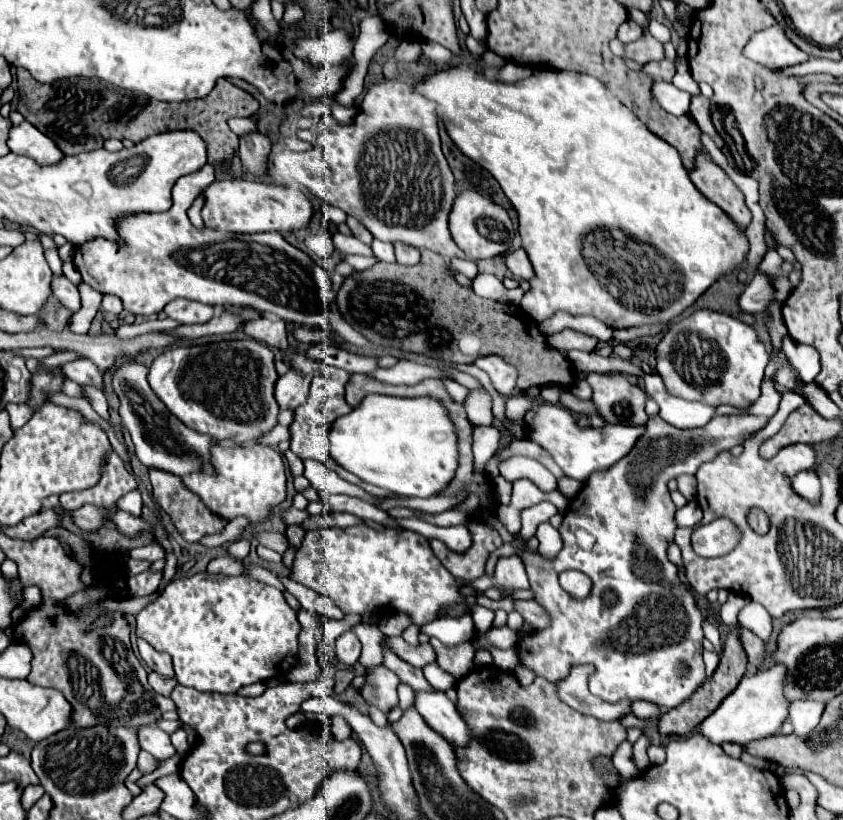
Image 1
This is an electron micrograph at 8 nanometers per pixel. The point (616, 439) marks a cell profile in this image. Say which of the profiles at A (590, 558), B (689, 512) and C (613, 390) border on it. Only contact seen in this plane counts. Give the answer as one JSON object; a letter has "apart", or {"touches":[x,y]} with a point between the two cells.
{"A":{"touches":[618,460]},"B":"apart","C":{"touches":[625,424]}}

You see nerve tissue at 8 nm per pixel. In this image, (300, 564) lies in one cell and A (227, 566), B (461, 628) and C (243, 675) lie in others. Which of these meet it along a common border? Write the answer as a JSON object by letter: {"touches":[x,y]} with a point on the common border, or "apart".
{"A":"apart","B":{"touches":[429,621]},"C":"apart"}

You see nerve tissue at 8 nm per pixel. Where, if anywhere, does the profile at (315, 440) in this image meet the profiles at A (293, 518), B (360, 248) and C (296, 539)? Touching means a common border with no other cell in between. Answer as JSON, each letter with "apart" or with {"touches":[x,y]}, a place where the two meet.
{"A":"apart","B":"apart","C":"apart"}

